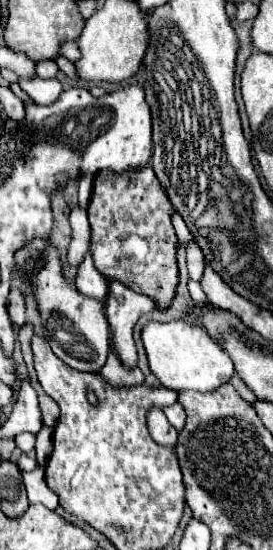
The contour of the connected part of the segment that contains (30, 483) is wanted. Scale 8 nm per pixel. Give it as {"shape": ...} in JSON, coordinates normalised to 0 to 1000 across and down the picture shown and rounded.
{"shape":[[[132,845],[125,856],[81,856],[81,875],[95,882],[110,915],[154,915],[176,925],[205,925],[212,922],[212,904],[168,885],[161,875],[161,853],[147,845]]]}

